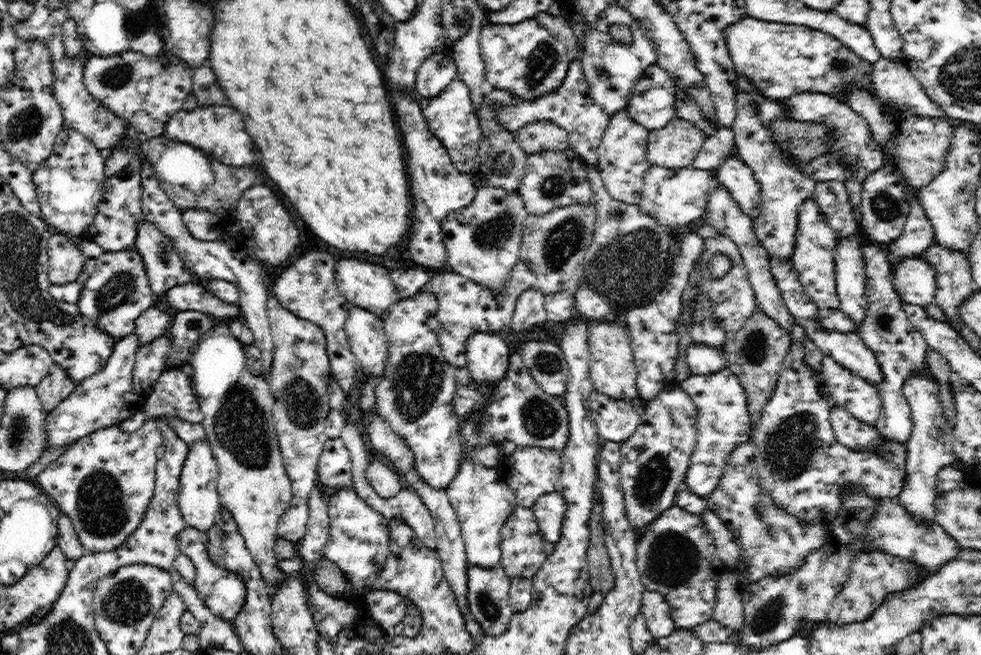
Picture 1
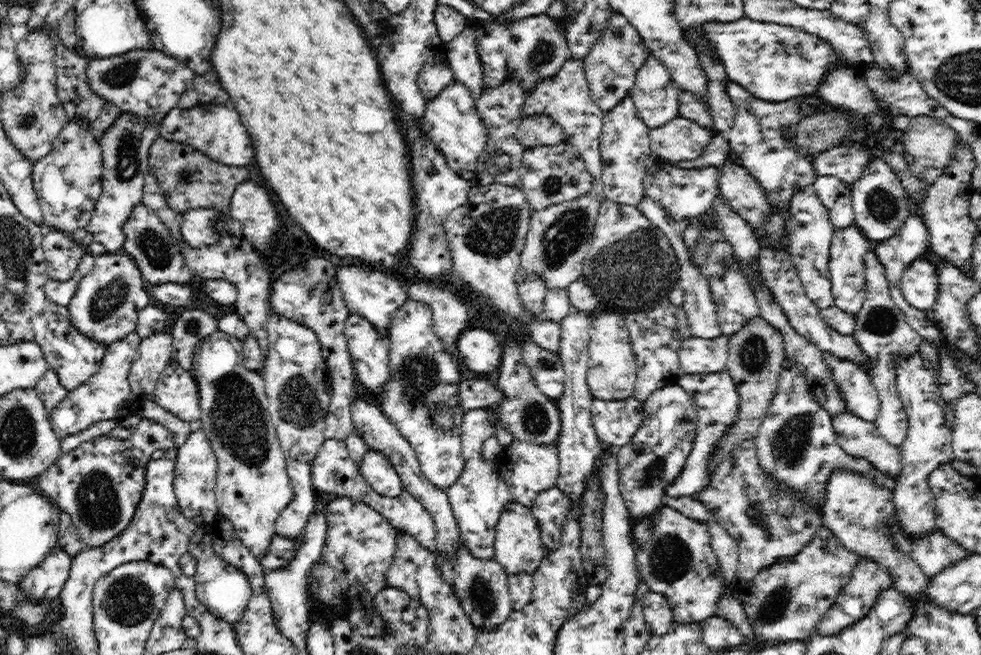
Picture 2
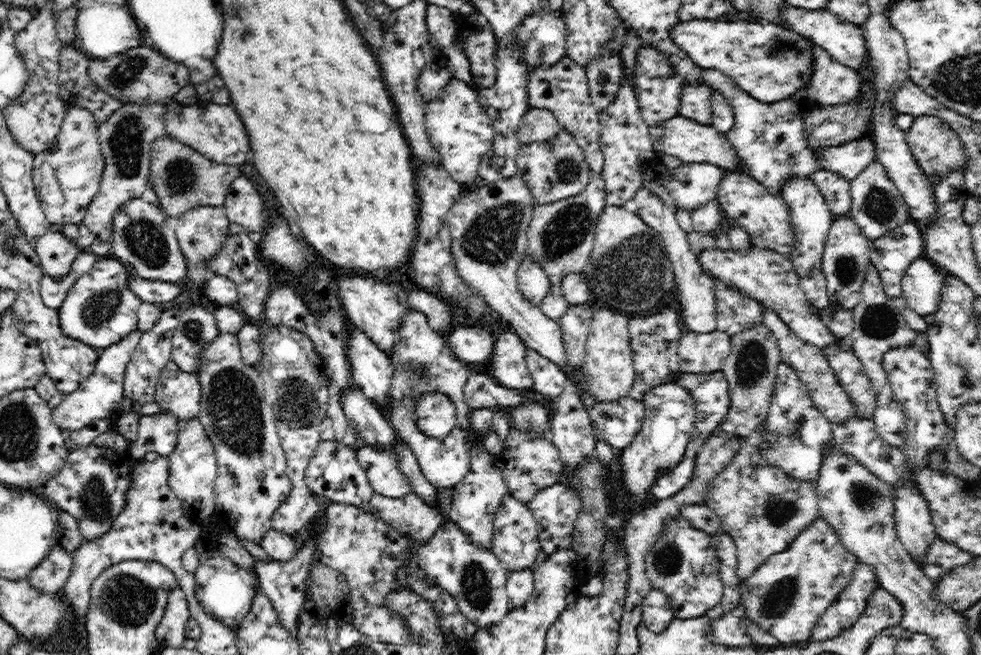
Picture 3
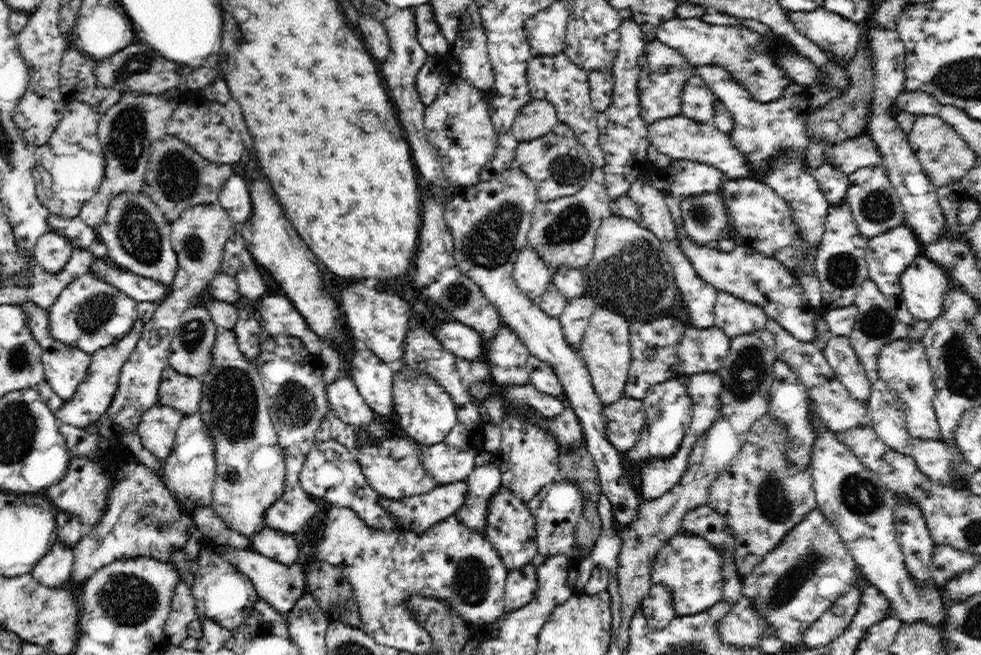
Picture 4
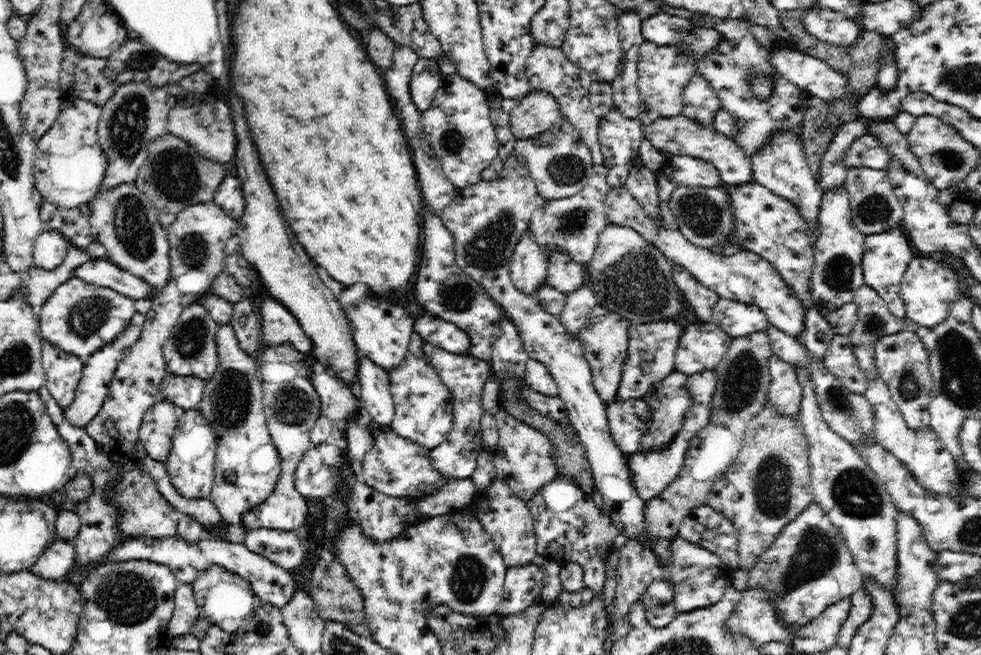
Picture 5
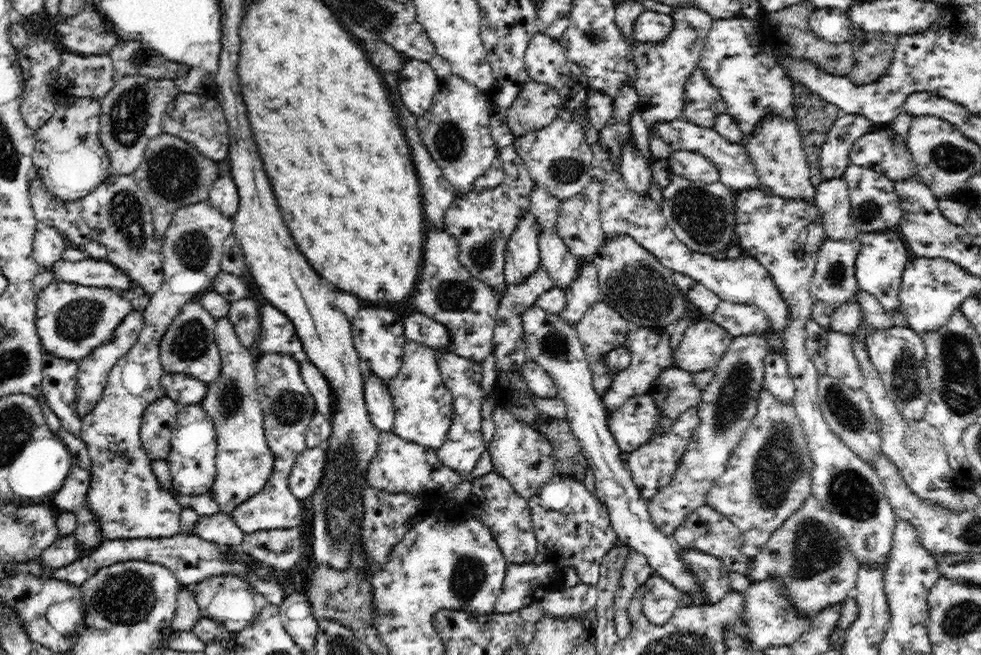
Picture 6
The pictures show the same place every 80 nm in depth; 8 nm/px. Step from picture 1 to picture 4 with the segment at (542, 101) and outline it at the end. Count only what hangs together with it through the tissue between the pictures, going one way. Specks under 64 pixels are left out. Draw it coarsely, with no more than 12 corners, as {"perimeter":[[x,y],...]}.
{"perimeter":[[565,54],[528,62],[532,99],[560,123],[604,167],[589,72]]}

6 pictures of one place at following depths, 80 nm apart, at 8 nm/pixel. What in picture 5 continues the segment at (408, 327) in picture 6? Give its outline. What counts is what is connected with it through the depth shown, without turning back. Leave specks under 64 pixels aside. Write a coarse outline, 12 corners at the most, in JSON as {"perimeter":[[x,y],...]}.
{"perimeter":[[423,313],[411,319],[422,340],[454,354],[466,355],[467,332]]}

